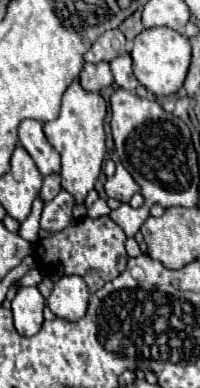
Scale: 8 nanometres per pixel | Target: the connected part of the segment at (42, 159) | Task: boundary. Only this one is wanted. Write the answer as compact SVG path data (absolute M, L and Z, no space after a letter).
M27 119L19 125L19 141L29 151L33 161L37 163L41 175L51 175L61 171L61 161L55 147L43 135L43 123L35 119Z

